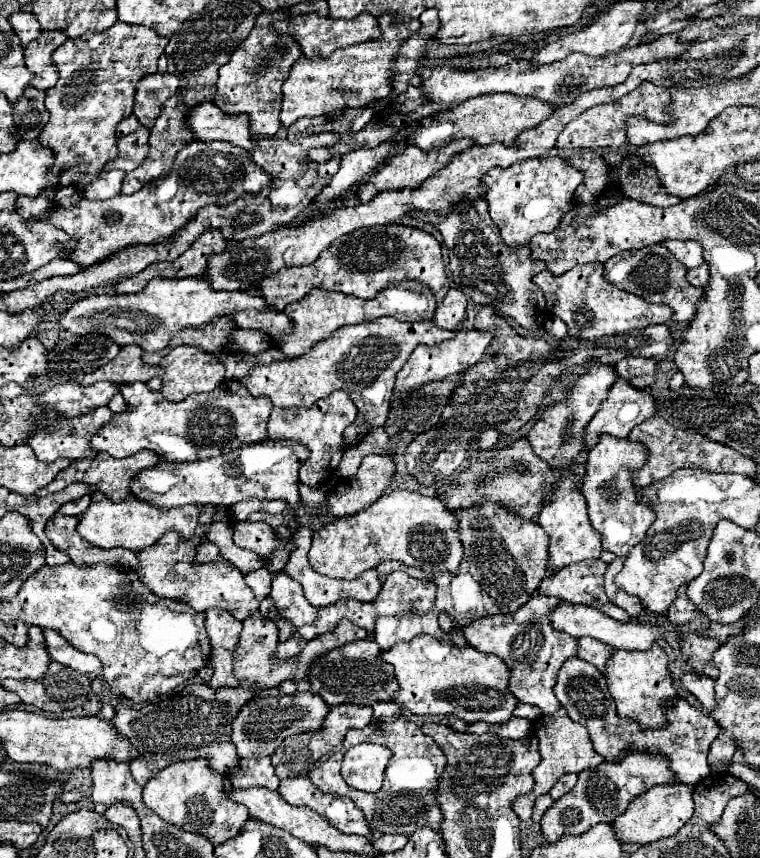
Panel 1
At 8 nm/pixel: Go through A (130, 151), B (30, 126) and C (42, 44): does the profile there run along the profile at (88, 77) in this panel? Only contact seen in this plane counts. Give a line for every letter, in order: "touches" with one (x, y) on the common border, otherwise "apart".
A: touches (116, 155)
B: touches (47, 112)
C: touches (55, 65)

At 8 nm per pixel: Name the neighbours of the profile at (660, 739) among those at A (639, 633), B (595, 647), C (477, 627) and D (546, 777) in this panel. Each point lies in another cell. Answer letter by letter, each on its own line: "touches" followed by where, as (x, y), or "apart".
A: apart
B: touches (589, 663)
C: touches (556, 681)
D: touches (587, 730)

